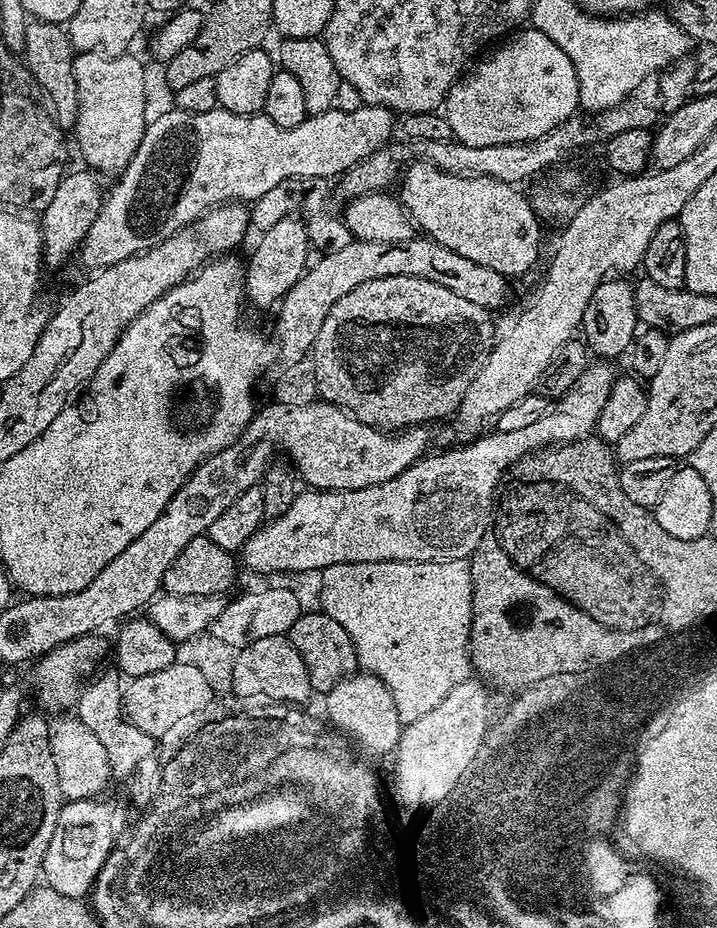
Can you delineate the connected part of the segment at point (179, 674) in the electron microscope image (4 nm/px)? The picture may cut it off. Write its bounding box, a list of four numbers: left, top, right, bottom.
[123,663,208,742]

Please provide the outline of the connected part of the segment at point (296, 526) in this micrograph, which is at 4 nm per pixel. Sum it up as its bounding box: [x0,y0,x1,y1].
[243,362,618,576]

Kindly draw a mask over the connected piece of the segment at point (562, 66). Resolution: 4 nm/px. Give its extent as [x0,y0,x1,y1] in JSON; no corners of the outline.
[442,31,580,146]

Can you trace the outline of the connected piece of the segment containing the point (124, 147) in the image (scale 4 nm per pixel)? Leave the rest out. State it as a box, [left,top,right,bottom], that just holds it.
[72,53,144,173]

